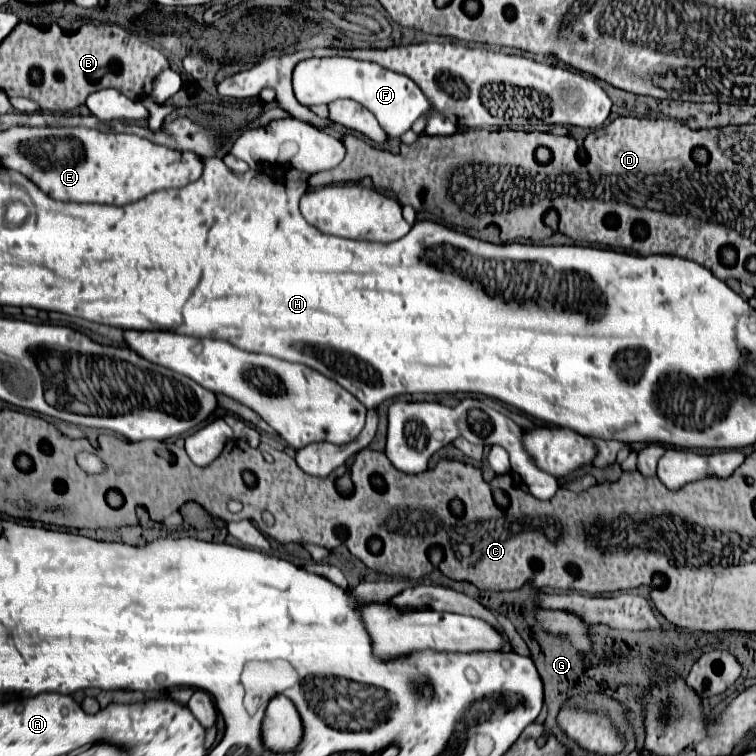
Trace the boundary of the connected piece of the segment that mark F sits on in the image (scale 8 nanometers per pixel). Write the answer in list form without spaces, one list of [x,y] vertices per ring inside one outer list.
[[[321,57],[321,59],[305,59],[301,61],[293,71],[293,93],[295,99],[301,105],[319,105],[329,103],[335,99],[353,99],[367,107],[383,125],[385,133],[389,137],[401,137],[405,131],[411,129],[411,125],[419,119],[427,119],[425,133],[427,135],[449,135],[457,129],[445,115],[441,115],[431,101],[425,97],[425,93],[419,89],[419,85],[395,71],[387,71],[377,63],[359,61],[351,57]]]

